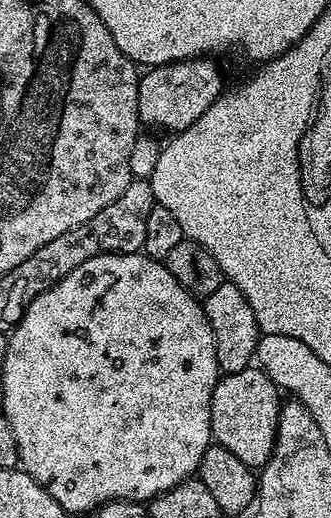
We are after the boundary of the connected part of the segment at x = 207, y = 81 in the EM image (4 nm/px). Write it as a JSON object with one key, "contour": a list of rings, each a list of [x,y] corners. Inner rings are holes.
{"contour":[[[192,57],[188,61],[173,61],[167,65],[147,68],[138,79],[138,119],[143,126],[163,129],[173,135],[192,127],[217,97],[222,96],[222,73],[214,59]]]}

